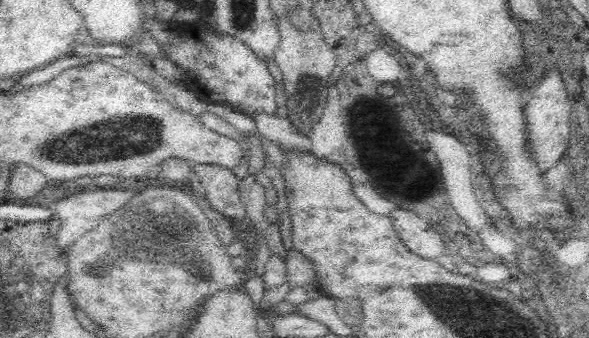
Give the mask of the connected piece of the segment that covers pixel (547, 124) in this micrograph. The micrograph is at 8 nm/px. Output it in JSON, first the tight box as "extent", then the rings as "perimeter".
{"extent":[525,68,570,172],"perimeter":[[[557,68],[546,70],[537,87],[529,87],[531,92],[525,104],[525,119],[527,126],[527,142],[531,148],[531,156],[537,160],[540,170],[546,172],[552,168],[566,152],[570,138],[570,104],[564,81]]]}

